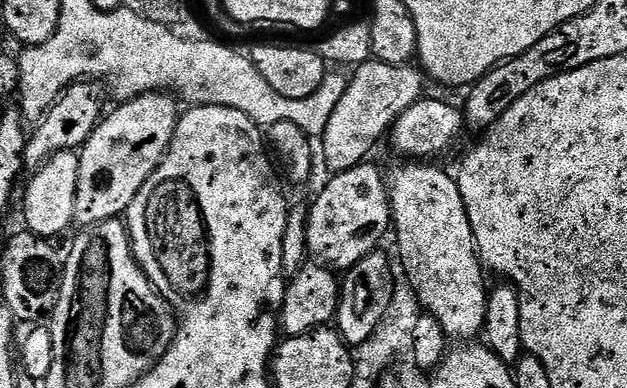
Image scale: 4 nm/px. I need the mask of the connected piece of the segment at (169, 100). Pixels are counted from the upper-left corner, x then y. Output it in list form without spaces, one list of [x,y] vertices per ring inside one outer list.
[[[164,91],[143,93],[140,97],[133,97],[130,101],[117,104],[117,109],[113,113],[111,110],[97,125],[96,130],[88,137],[87,143],[79,150],[78,191],[74,207],[77,226],[87,227],[127,214],[130,203],[134,203],[142,183],[150,179],[150,175],[160,166],[172,146],[172,136],[182,112],[181,106],[176,106],[175,100],[177,101],[175,96]]]

